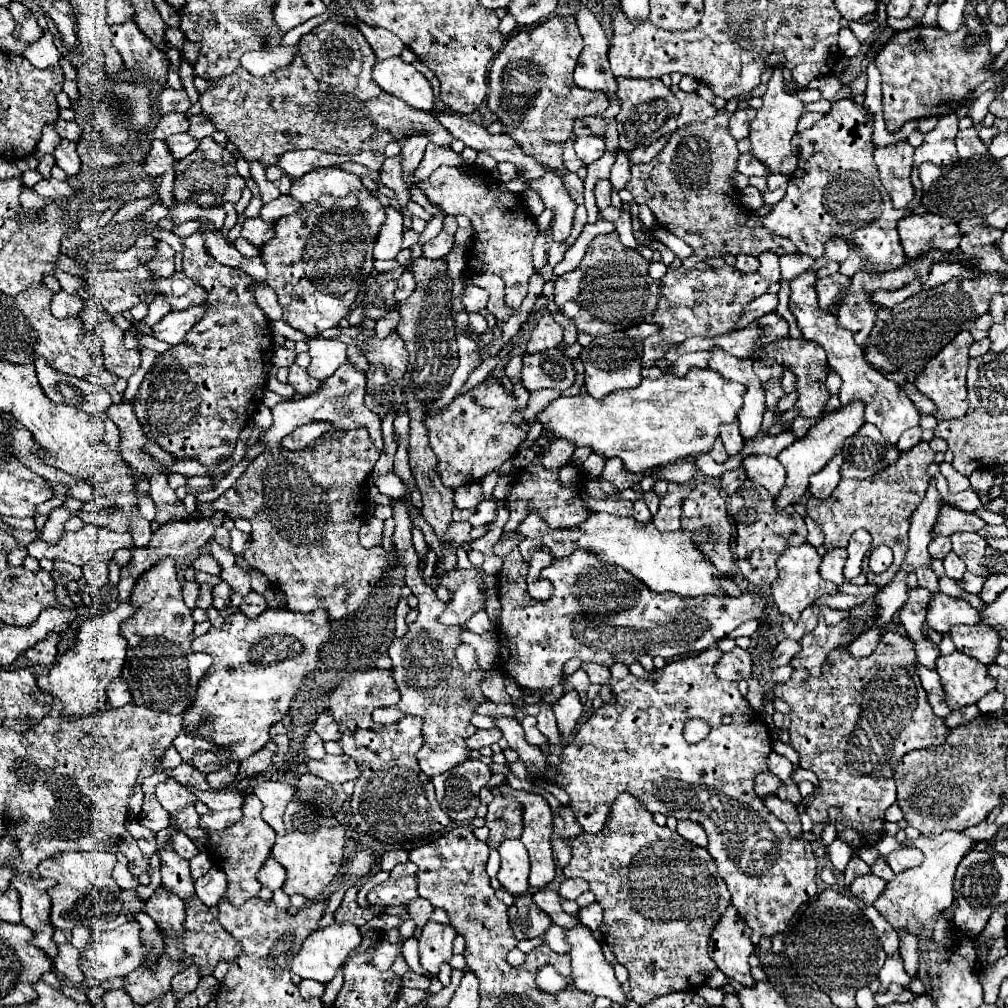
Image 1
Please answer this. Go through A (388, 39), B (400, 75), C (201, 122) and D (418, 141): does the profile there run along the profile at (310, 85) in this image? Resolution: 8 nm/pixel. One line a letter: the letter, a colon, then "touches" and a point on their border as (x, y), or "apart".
A: touches (366, 41)
B: touches (394, 95)
C: touches (210, 119)
D: touches (415, 133)

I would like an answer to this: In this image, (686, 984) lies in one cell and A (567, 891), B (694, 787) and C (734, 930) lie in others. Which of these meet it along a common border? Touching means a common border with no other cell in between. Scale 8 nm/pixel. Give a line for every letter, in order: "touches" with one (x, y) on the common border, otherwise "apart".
A: touches (582, 879)
B: touches (612, 806)
C: touches (710, 938)

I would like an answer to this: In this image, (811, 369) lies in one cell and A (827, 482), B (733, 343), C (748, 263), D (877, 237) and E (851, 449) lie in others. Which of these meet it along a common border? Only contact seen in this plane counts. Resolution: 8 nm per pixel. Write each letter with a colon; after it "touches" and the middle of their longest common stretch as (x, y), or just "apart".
A: apart
B: touches (770, 343)
C: apart
D: apart
E: apart

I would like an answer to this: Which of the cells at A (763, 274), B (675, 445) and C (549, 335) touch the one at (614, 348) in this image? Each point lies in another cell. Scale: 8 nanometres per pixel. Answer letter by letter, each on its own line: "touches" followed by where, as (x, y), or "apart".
A: touches (641, 354)
B: touches (615, 389)
C: apart

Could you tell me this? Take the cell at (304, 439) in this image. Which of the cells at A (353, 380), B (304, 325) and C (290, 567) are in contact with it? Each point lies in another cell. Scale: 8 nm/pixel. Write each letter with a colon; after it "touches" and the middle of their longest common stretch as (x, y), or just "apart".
A: touches (306, 423)
B: apart
C: touches (296, 450)

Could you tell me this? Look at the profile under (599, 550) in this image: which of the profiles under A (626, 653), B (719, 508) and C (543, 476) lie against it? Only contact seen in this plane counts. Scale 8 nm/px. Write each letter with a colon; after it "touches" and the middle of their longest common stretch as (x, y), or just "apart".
A: touches (602, 563)
B: touches (702, 552)
C: touches (574, 524)

